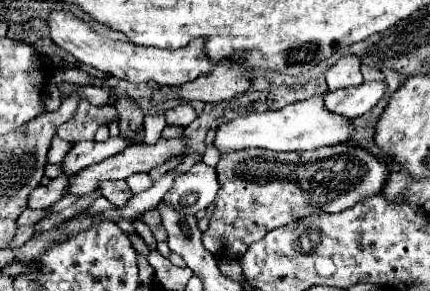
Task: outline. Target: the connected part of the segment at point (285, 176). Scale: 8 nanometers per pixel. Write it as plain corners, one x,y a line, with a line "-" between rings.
356,144
286,154
274,154
264,148
224,152
216,170
220,190
202,242
220,258
240,258
266,232
308,214
342,212
362,200
362,196
378,194
390,176
390,166
384,160

